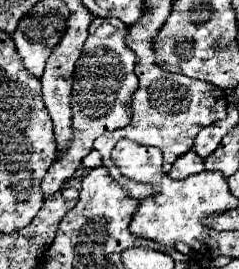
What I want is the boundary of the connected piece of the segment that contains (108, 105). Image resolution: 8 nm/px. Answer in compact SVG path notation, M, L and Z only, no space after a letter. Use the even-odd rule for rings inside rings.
M94 17L88 27L88 37L82 49L80 59L76 61L74 73L74 97L72 97L72 125L74 139L68 153L60 153L54 165L42 179L42 195L54 195L62 189L62 185L74 175L80 167L80 161L92 151L92 143L96 137L106 135L110 131L122 129L132 119L132 95L138 89L138 79L134 75L134 53L124 43L128 27L112 17Z

